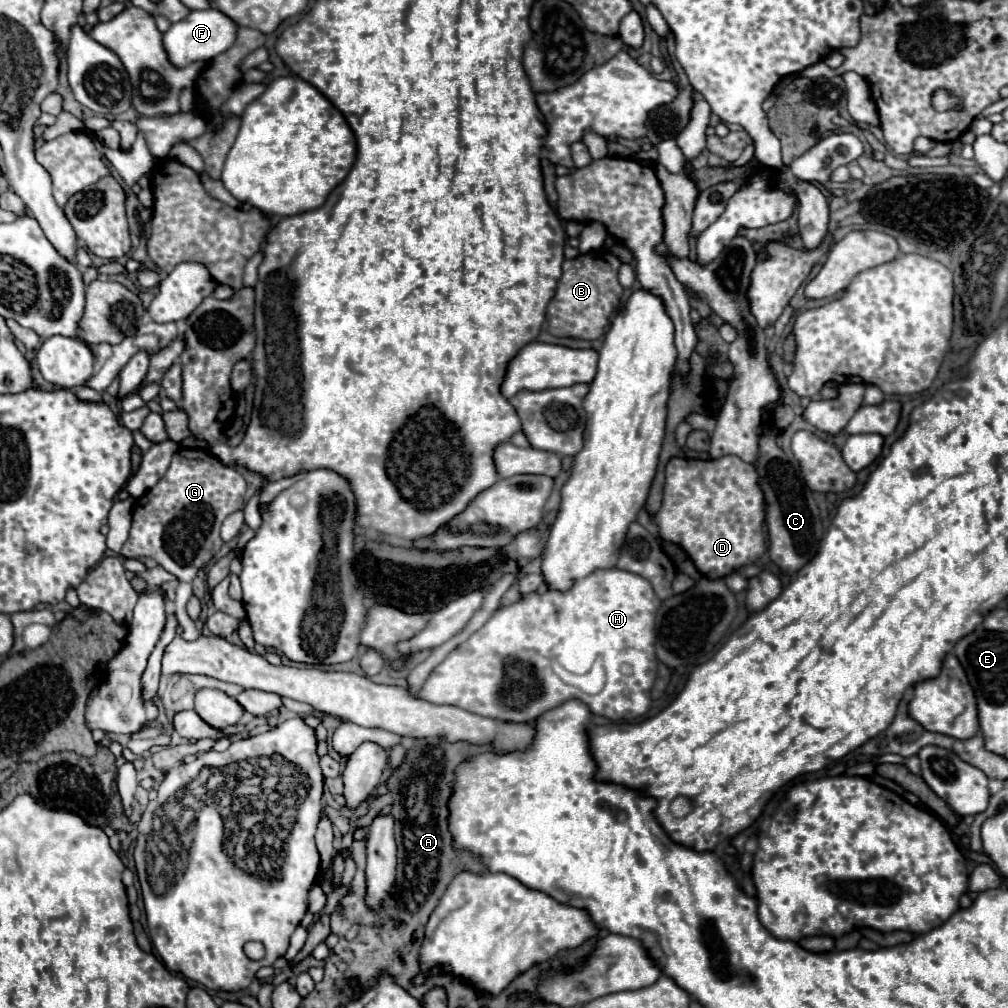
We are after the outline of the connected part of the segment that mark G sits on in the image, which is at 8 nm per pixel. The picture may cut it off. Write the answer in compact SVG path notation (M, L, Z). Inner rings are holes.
M181 448L173 456L167 474L147 490L133 508L133 526L121 554L125 558L149 556L167 572L177 576L179 588L175 598L175 616L183 628L181 636L185 640L197 640L201 636L201 630L197 630L185 610L187 600L193 596L193 578L221 550L223 542L219 538L219 528L229 514L245 508L243 494L245 480L235 468L221 464L221 460L209 450L203 454L197 448Z

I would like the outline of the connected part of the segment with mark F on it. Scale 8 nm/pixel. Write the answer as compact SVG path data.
M217 8L209 10L193 10L187 18L171 24L171 28L163 34L163 46L169 56L169 62L175 68L185 68L193 62L209 62L217 54L225 52L235 42L237 24L221 14Z

